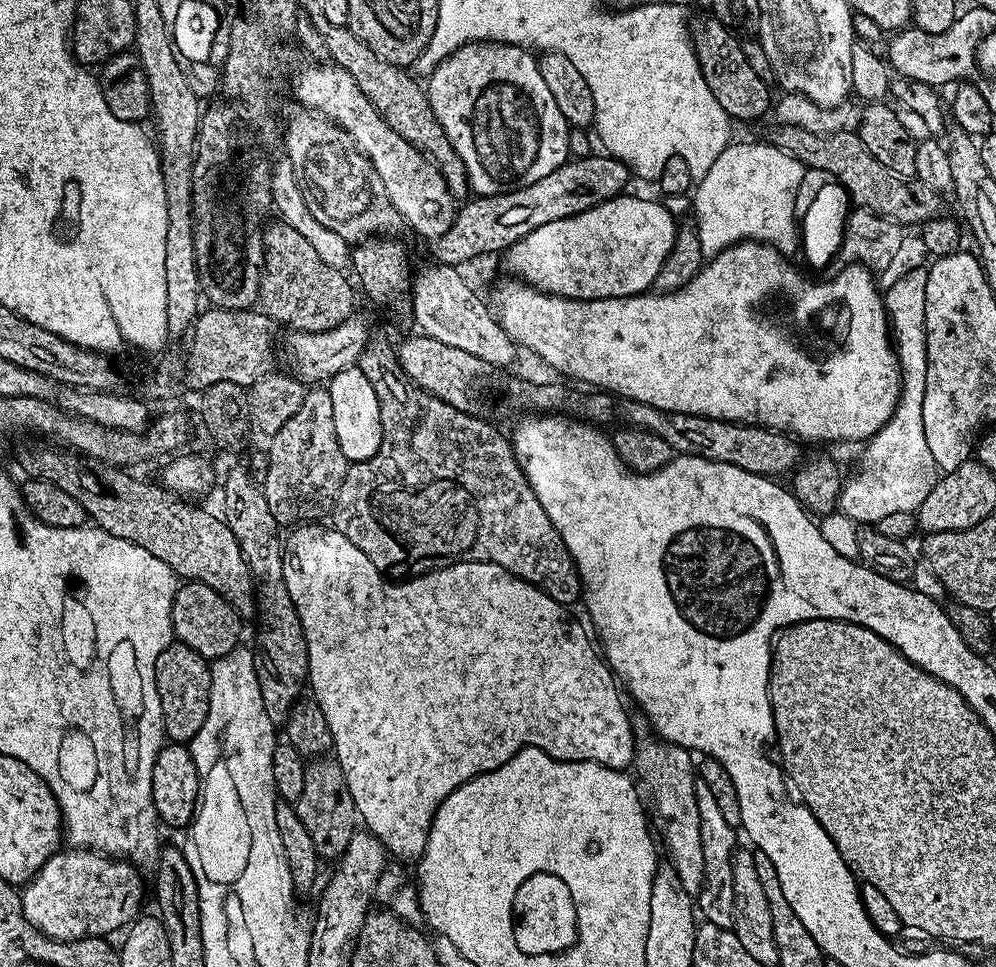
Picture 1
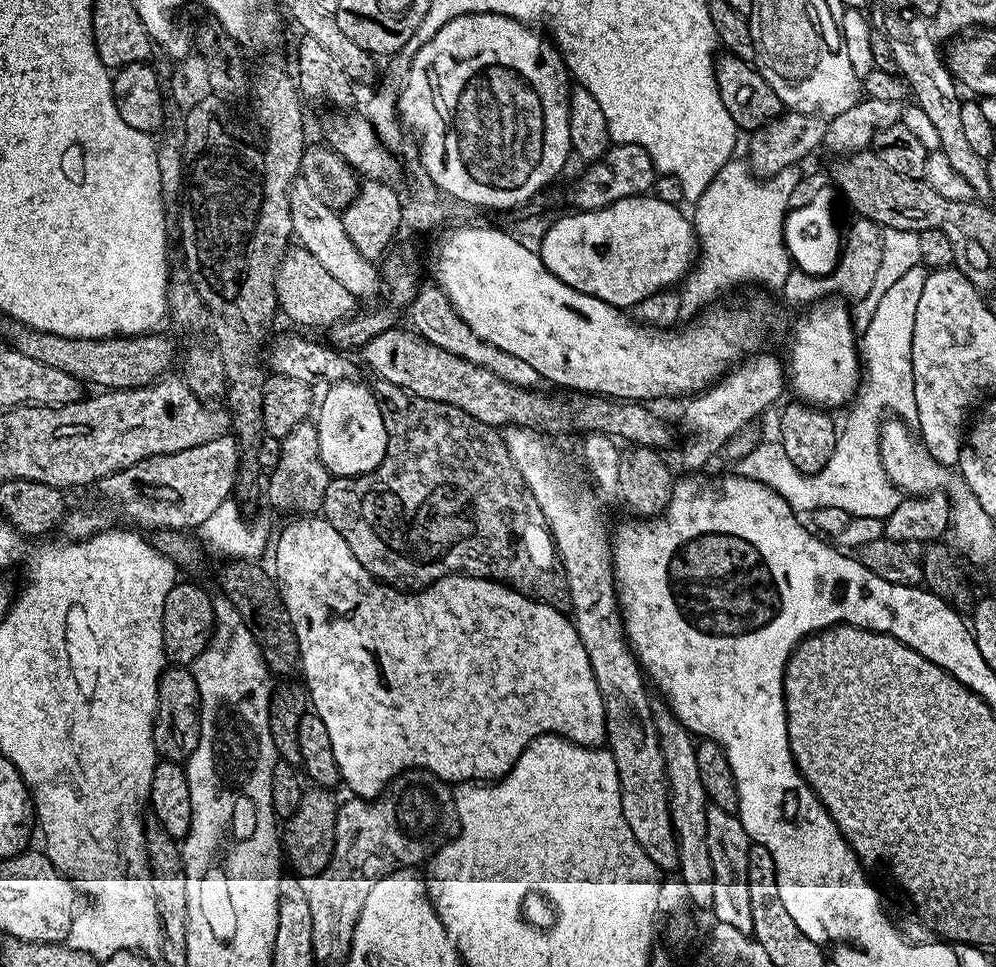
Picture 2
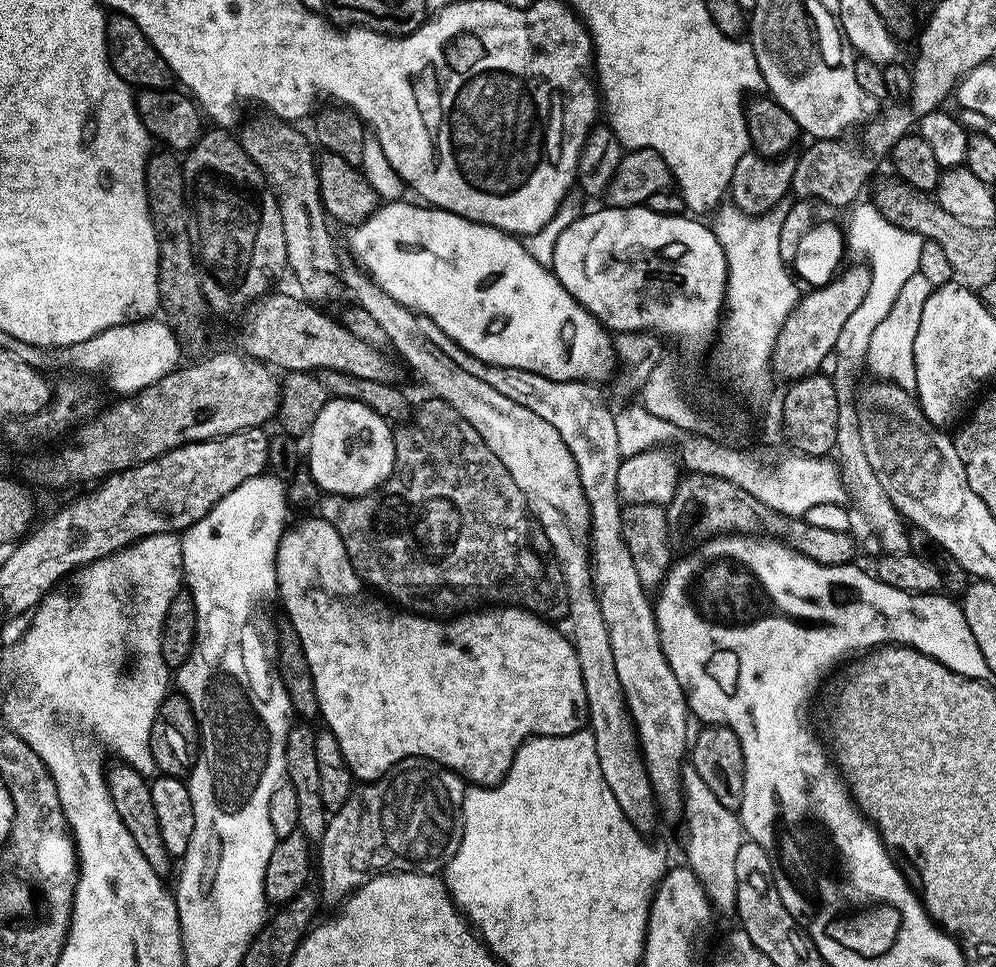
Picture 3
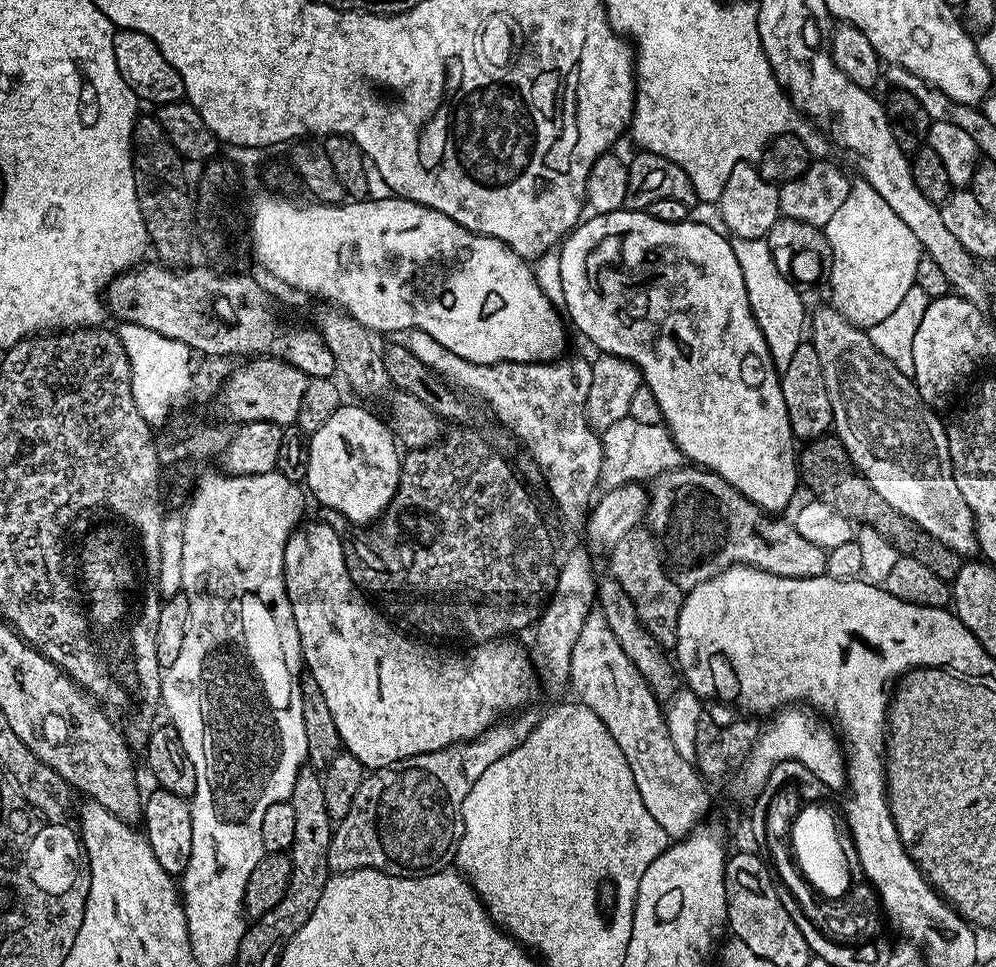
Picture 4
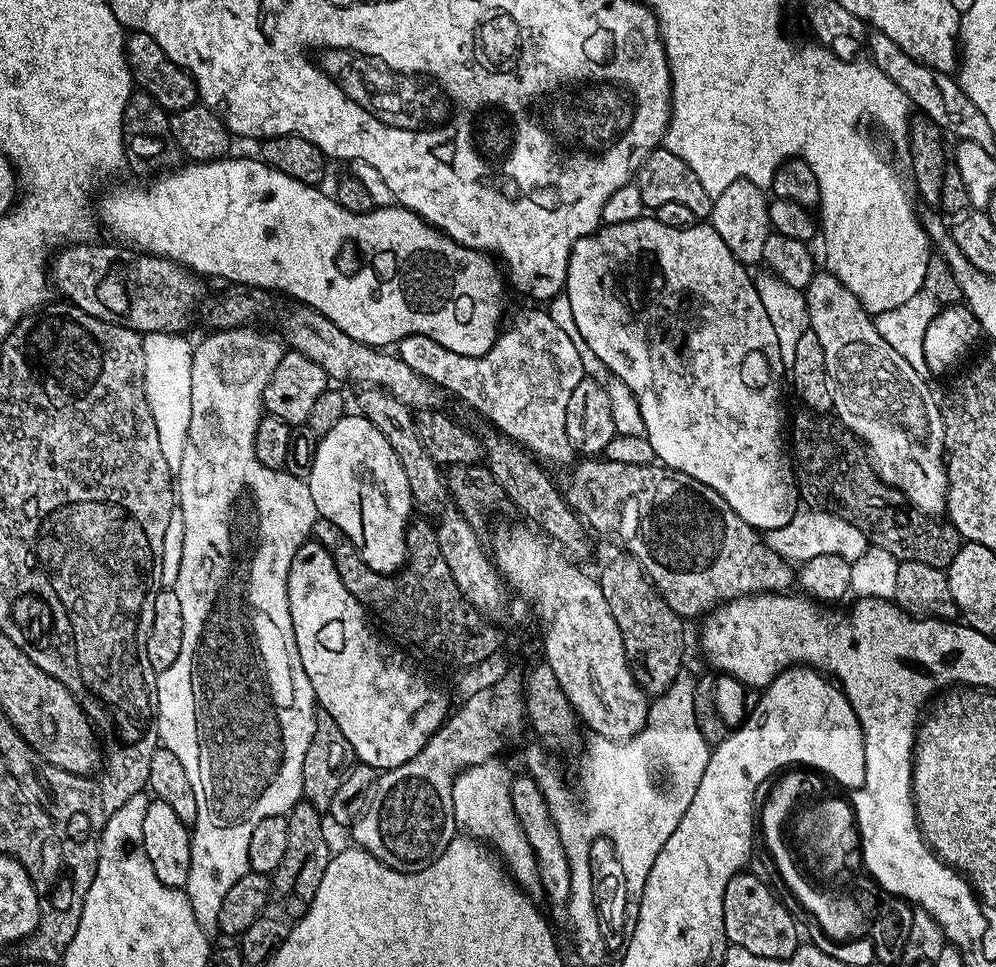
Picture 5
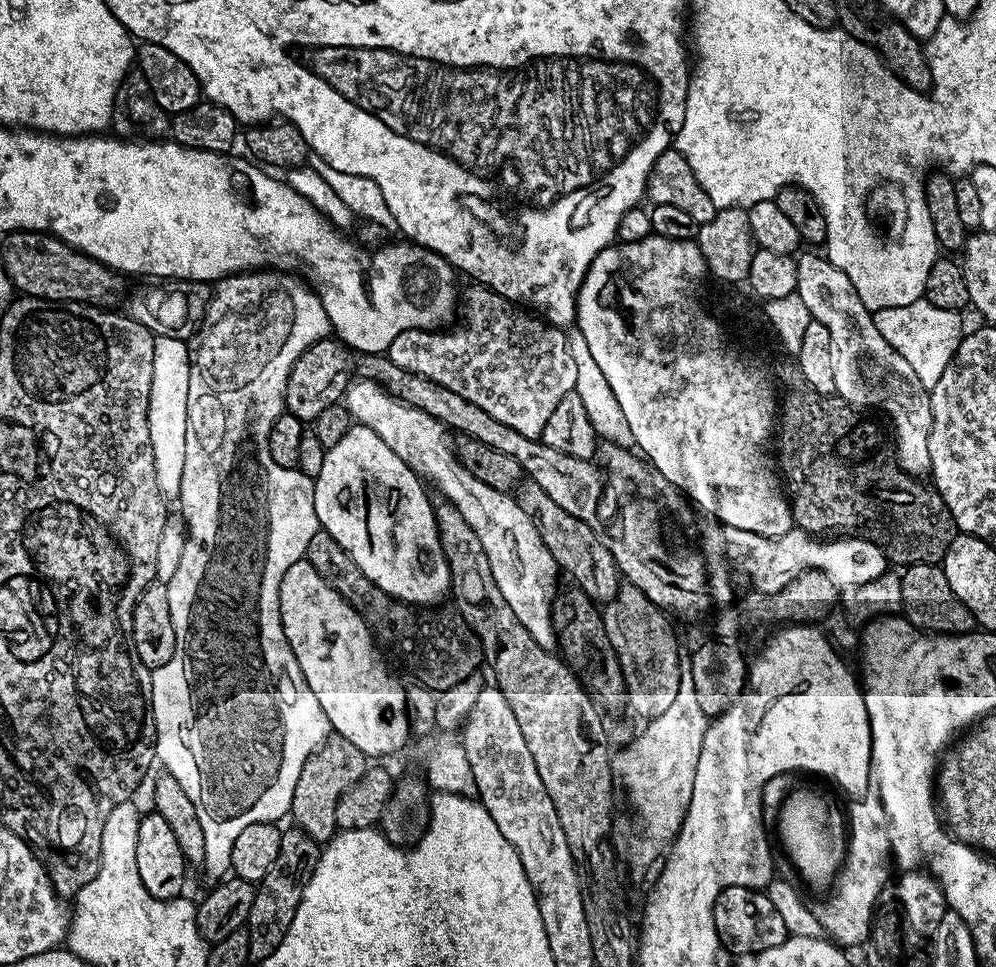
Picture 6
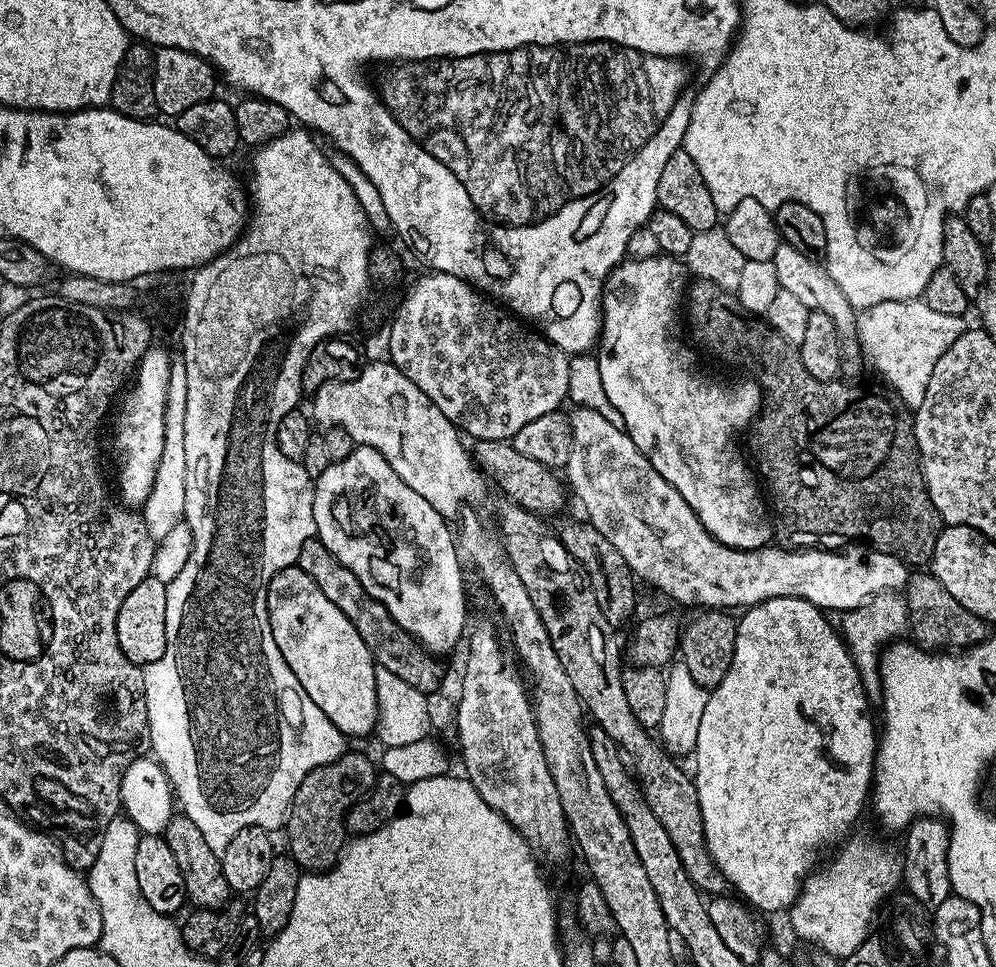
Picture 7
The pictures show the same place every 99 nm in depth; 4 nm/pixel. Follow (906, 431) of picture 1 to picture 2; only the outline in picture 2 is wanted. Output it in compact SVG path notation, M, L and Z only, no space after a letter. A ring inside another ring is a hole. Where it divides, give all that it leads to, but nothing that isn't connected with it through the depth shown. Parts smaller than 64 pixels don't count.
M923 266L906 270L906 274L902 274L902 278L898 278L890 290L886 290L867 328L863 329L864 377L858 396L860 405L849 414L848 425L839 429L830 462L818 472L803 472L794 466L794 462L790 462L790 458L786 458L786 450L779 442L772 442L760 444L753 452L746 453L736 464L735 475L765 484L777 492L797 514L811 514L826 506L838 506L838 510L846 510L846 514L853 517L884 520L893 514L902 501L902 492L884 469L880 453L880 429L885 414L905 422L915 421L918 414L918 406L914 402L912 343L914 318L918 315L918 302L922 298L922 286L926 286L928 273L929 269Z

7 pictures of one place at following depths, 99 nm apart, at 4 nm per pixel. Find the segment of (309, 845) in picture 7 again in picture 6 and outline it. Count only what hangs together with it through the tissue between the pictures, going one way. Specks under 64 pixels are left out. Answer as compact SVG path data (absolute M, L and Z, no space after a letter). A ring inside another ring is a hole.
M335 734L329 735L328 741L310 758L306 758L306 766L302 766L302 774L298 774L298 786L294 786L294 798L290 813L295 827L301 828L308 837L317 842L327 842L336 835L338 829L334 810L338 810L338 798L370 767L369 757L364 755L354 742L346 742L346 738Z

